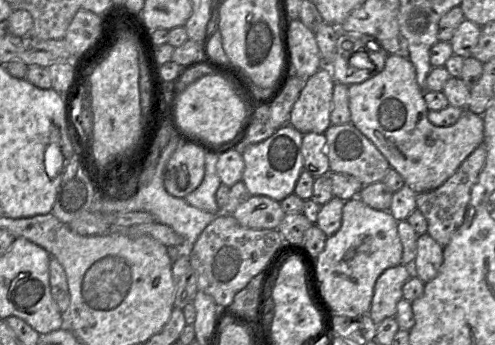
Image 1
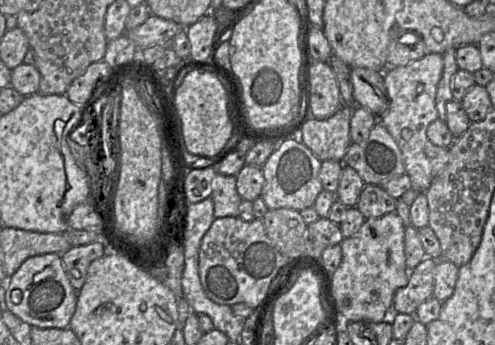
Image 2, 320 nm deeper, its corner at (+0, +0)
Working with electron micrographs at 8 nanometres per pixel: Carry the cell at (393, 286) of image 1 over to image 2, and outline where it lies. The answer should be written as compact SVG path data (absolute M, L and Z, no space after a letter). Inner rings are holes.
M426 257L410 271L408 284L394 294L391 314L414 315L423 302L433 297L436 264L436 259Z

